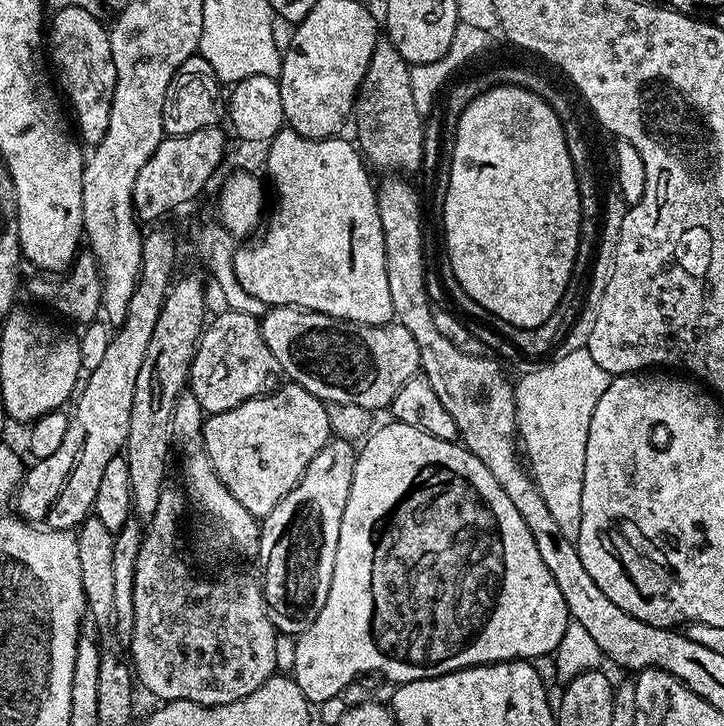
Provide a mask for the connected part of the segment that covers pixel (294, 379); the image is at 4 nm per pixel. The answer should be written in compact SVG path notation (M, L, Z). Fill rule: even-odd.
M269 307L265 316L259 317L262 338L270 346L270 354L280 364L281 373L291 383L301 384L310 394L328 404L353 404L369 410L387 409L398 390L414 375L420 366L418 346L410 338L410 330L395 322L387 324L354 324L330 322L321 312L308 312L304 308Z

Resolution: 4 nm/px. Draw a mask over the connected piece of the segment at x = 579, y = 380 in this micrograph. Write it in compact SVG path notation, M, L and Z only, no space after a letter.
M586 350L557 357L553 364L536 368L515 381L516 426L523 451L526 456L528 451L532 459L530 468L540 485L542 498L546 498L546 506L554 514L554 522L558 522L566 538L575 541L582 522L582 478L590 418L594 406L598 406L598 398L606 394L610 377Z

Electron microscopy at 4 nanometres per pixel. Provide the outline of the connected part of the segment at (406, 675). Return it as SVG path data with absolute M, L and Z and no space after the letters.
M387 423L381 428L379 425L363 441L364 449L359 449L352 475L350 498L342 514L326 604L322 606L312 625L294 640L296 649L292 652L290 672L312 706L334 699L355 676L364 676L367 672L381 672L386 679L393 680L393 685L399 686L422 678L457 672L459 668L473 668L475 664L552 654L570 623L568 607L562 598L562 590L558 590L558 582L554 582L554 574L546 570L546 562L542 562L542 554L538 554L538 546L534 546L534 538L526 522L522 522L522 514L514 510L514 502L506 498L506 490L502 490L494 474L490 474L490 470L486 470L486 466L482 466L480 459L468 451L463 443L434 438L434 434L426 434L426 430L418 426Z

